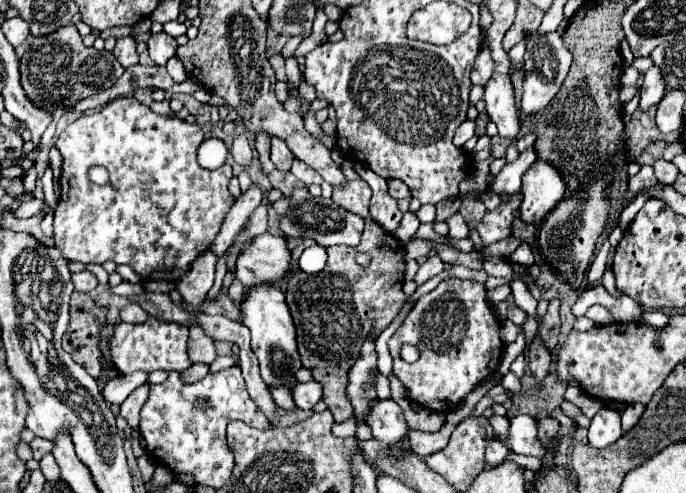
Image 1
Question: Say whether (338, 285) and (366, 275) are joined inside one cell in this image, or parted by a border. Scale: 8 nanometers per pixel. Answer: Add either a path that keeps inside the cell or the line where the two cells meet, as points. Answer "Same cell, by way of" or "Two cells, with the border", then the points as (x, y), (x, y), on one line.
Same cell, by way of (360, 284)

